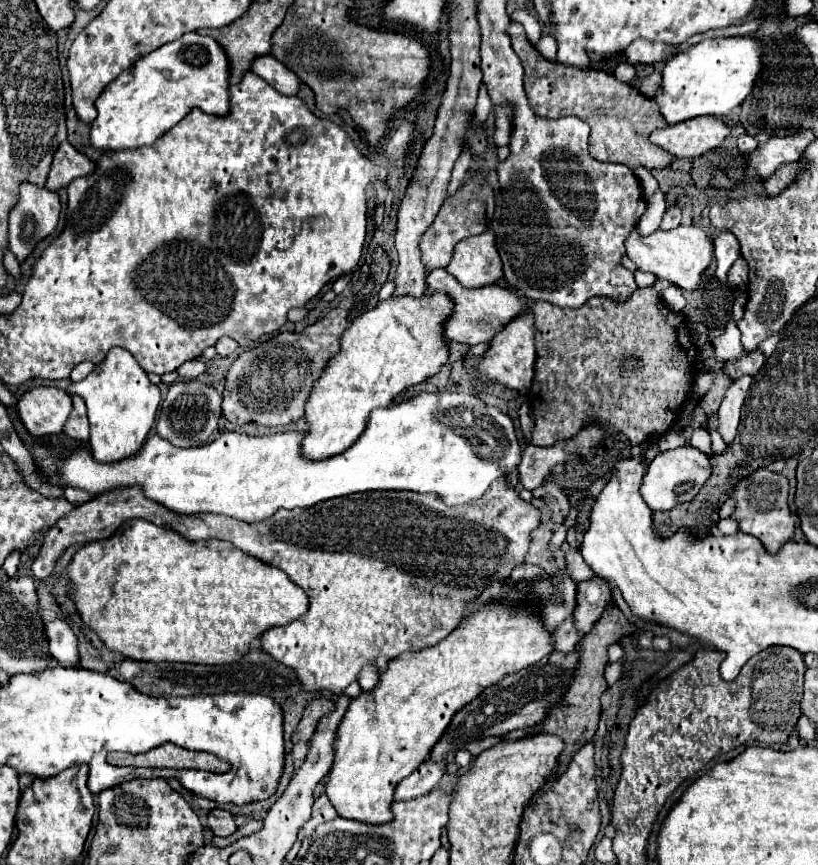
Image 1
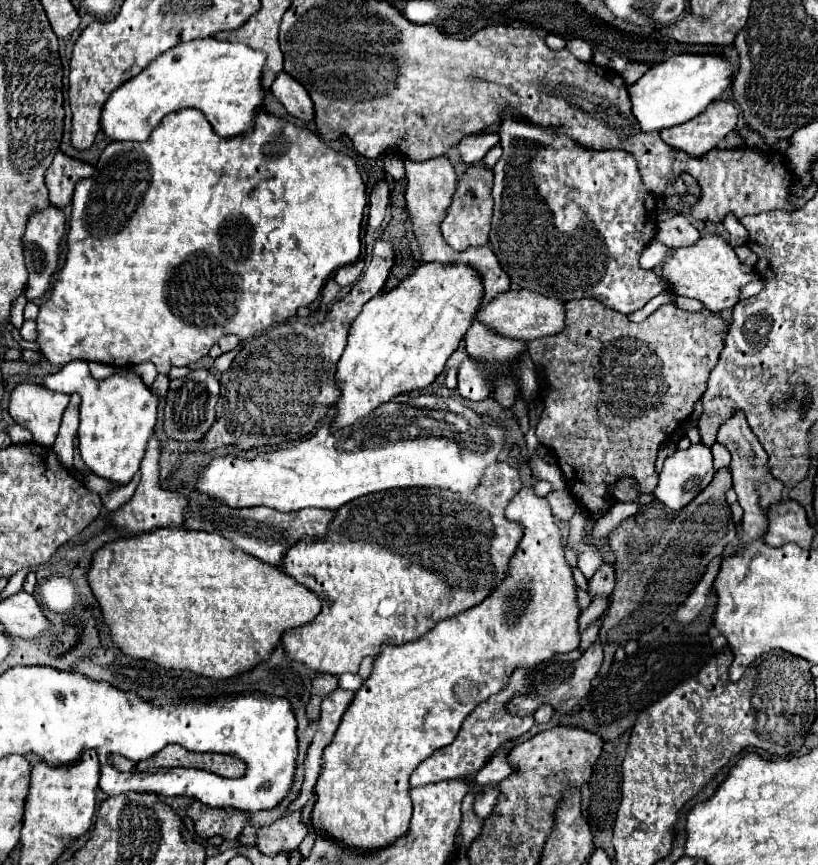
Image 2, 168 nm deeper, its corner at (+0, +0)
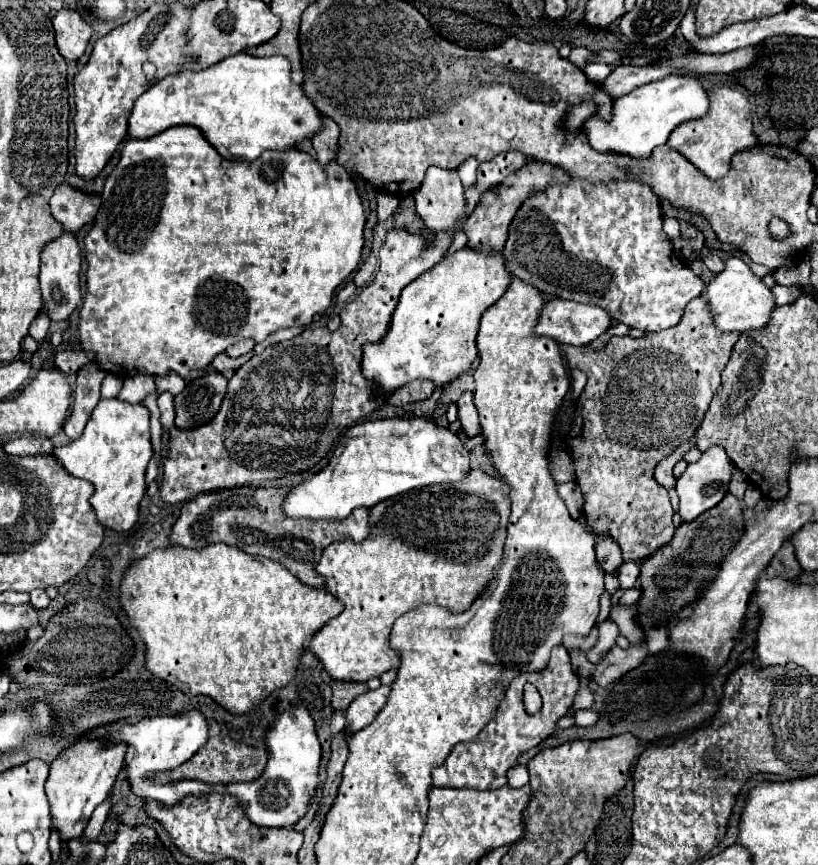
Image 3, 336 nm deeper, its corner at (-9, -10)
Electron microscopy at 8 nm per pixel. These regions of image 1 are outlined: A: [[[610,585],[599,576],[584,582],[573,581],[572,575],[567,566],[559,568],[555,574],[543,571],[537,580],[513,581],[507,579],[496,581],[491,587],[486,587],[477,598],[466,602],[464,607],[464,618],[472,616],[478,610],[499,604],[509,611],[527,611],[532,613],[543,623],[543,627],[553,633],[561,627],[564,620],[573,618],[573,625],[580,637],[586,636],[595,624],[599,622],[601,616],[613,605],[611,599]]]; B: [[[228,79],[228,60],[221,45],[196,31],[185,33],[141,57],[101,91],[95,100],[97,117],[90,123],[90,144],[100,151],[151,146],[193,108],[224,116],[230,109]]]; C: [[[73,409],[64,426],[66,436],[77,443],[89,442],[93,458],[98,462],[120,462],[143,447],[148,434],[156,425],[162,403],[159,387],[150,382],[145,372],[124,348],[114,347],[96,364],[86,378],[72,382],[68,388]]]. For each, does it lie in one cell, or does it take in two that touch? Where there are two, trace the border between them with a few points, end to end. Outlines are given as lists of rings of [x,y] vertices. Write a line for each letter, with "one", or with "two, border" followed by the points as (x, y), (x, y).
A: two, border (578, 583), (576, 587), (575, 609), (572, 616)
B: one
C: two, border (72, 395), (78, 395), (85, 404), (89, 424), (88, 441)

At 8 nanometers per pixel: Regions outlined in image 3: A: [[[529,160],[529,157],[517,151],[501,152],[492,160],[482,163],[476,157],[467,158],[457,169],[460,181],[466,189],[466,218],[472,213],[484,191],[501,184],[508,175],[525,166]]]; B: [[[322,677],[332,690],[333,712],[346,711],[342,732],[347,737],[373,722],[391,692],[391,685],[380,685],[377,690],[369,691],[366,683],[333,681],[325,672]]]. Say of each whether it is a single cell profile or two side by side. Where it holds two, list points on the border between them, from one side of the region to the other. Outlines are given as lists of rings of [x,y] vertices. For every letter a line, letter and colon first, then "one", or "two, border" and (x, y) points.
A: two, border (480, 163), (475, 183), (466, 190)
B: two, border (368, 691), (356, 695), (348, 703), (346, 710)

